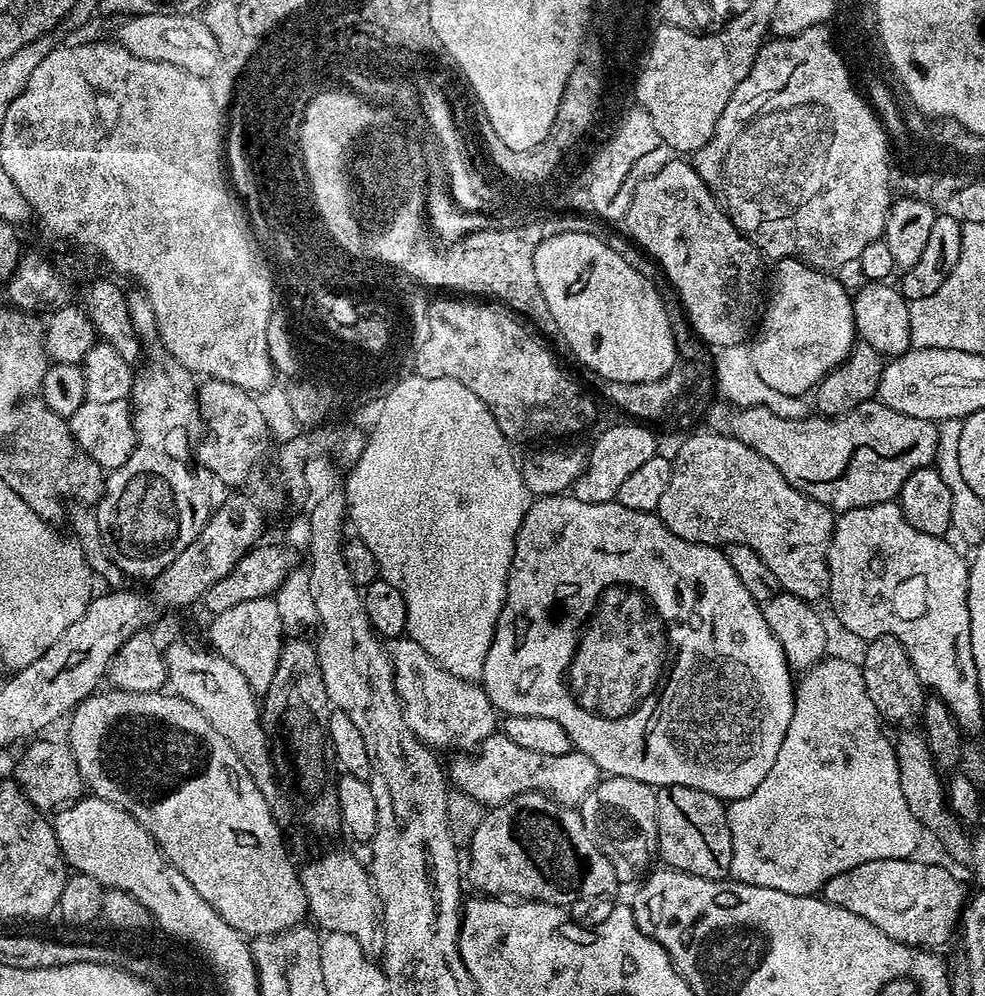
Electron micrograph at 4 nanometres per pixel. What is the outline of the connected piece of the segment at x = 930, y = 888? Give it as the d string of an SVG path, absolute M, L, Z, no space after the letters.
M915 858L863 862L824 883L822 899L866 918L898 942L936 950L957 931L966 905L963 882L940 864Z

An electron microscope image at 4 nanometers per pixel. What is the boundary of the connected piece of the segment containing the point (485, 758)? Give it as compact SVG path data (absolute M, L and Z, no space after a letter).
M502 734L487 736L475 754L453 756L456 757L452 760L452 772L450 768L451 783L485 806L504 804L527 792L541 792L559 804L579 806L602 779L600 767L586 754L575 750L566 754L538 754L510 742Z

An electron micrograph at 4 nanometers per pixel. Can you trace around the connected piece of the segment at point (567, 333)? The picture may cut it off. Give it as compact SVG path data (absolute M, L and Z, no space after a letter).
M557 231L550 239L543 240L536 247L532 265L534 266L534 274L536 275L536 289L540 291L543 307L552 315L554 328L560 331L561 338L568 343L569 350L581 360L580 364L583 367L596 371L603 380L626 383L652 383L669 375L675 369L672 367L675 366L676 362L678 363L678 355L674 334L671 333L670 321L666 316L666 309L663 306L661 289L659 287L655 288L654 285L656 284L651 279L638 274L637 270L634 270L621 255L614 254L614 251L610 250L604 238L591 236L590 234L578 234L577 232Z

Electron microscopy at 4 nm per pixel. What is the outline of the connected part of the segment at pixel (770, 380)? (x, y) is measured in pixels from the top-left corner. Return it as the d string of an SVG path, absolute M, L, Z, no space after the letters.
M795 258L778 260L775 261L774 267L776 267L776 285L773 288L771 285L770 299L762 312L764 333L760 337L757 335L750 344L752 361L754 370L758 370L758 375L762 378L762 382L766 382L766 386L778 390L778 394L802 396L811 393L825 374L834 370L848 357L848 351L857 339L852 309L853 297L839 283L835 275L819 268L811 268L801 260Z

